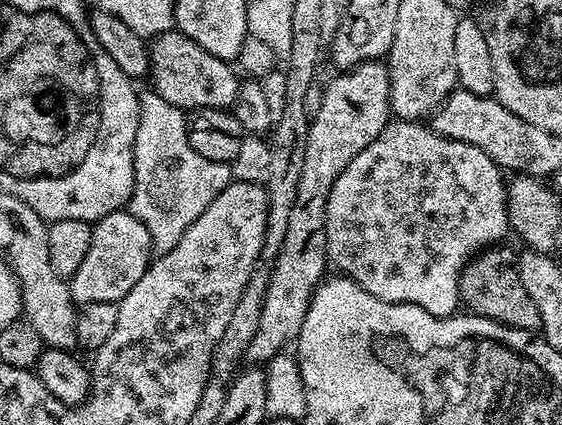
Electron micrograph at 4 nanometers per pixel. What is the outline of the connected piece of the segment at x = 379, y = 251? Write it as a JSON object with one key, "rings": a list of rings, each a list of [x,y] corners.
{"rings":[[[392,120],[383,128],[381,135],[377,135],[377,139],[373,139],[373,143],[369,143],[369,147],[365,147],[365,151],[353,155],[349,167],[345,167],[345,171],[341,171],[341,175],[337,175],[337,183],[333,183],[333,187],[329,191],[329,199],[325,207],[325,227],[323,228],[327,244],[327,260],[334,268],[335,265],[339,268],[336,270],[342,276],[356,281],[366,293],[377,299],[392,301],[398,305],[416,305],[429,311],[429,315],[434,317],[456,316],[458,309],[455,308],[460,308],[461,305],[459,276],[463,274],[472,259],[478,258],[484,251],[498,246],[495,244],[506,233],[509,233],[511,220],[507,214],[508,182],[503,181],[503,177],[505,177],[504,170],[500,169],[497,163],[493,163],[493,159],[489,159],[489,155],[485,155],[485,151],[481,151],[481,147],[473,147],[473,143],[461,143],[457,139],[442,137],[434,129],[417,121]]]}

